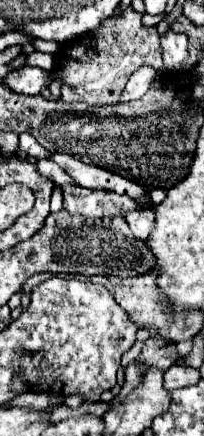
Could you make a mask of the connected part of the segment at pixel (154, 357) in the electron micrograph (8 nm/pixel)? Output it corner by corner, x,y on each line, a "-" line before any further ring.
151,337
145,341
145,347
143,347
139,359
147,361
147,367
169,369
173,365
173,361
177,359
175,343
163,341
163,337

